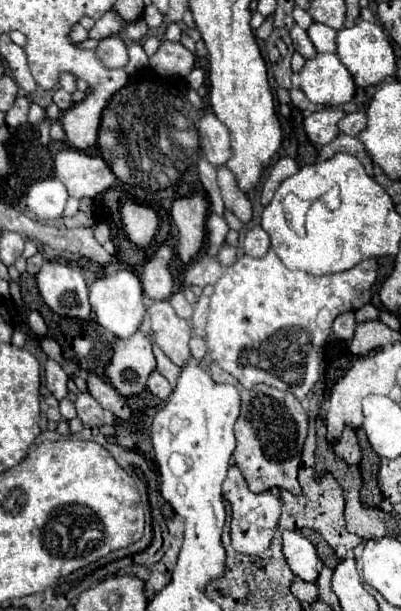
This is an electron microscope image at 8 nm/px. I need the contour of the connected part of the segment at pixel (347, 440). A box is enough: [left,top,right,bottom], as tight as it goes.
[334,428,360,466]

